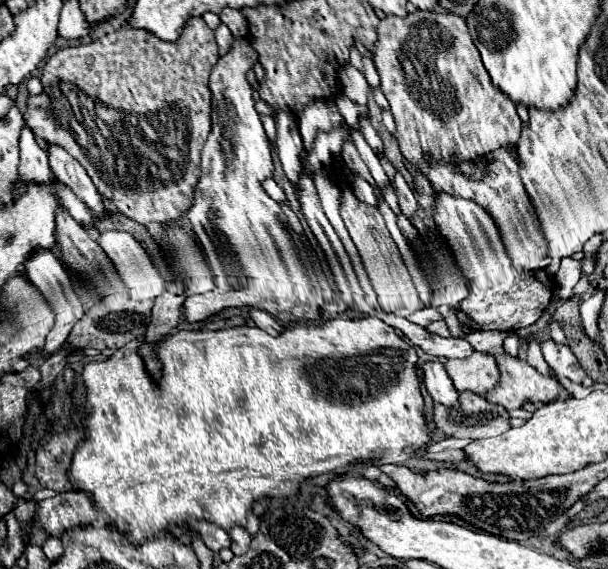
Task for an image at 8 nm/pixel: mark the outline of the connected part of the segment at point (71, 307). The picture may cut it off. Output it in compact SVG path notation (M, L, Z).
M35 253L35 257L31 257L31 261L27 261L25 267L27 267L27 279L41 291L41 295L49 303L51 311L55 313L55 323L53 323L53 329L47 335L47 343L45 343L45 349L43 349L43 355L51 355L53 351L57 351L63 345L63 341L67 339L75 321L79 321L83 317L85 307L83 307L81 299L77 297L67 271L63 269L61 261L53 253Z

